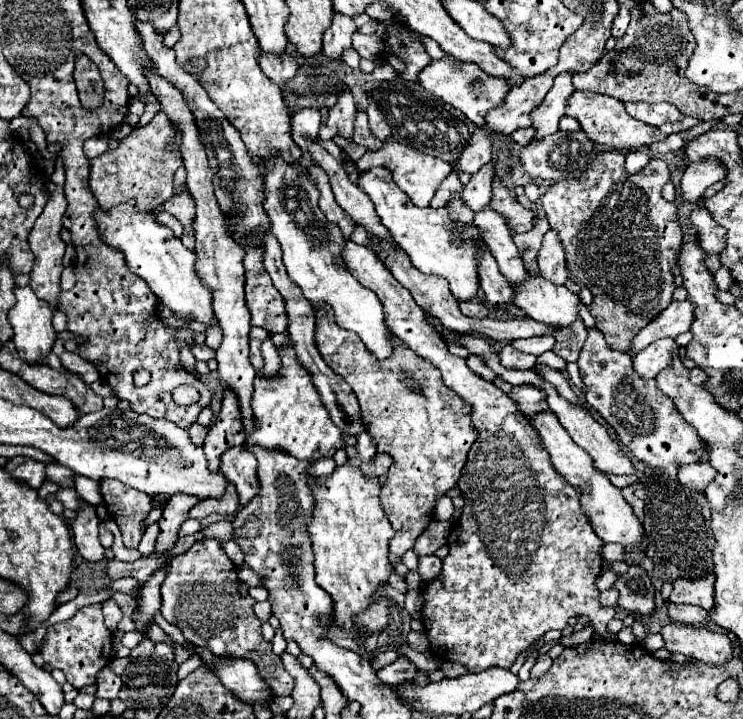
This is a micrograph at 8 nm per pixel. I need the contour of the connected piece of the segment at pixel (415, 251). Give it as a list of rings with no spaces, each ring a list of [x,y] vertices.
[[[373,167],[367,171],[359,171],[357,185],[369,195],[375,205],[377,217],[387,227],[391,239],[411,257],[411,263],[421,273],[441,275],[447,279],[449,289],[457,301],[469,301],[477,295],[479,279],[477,279],[477,261],[475,261],[475,239],[479,231],[475,225],[463,227],[453,223],[443,209],[433,207],[417,207],[411,203],[409,195],[405,195],[399,185],[391,179],[391,171],[385,167]]]

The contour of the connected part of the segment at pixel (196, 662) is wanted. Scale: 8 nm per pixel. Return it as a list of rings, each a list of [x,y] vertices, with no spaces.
[[[194,654],[188,660],[181,664],[179,667],[179,671],[177,672],[177,676],[179,680],[184,679],[190,673],[192,673],[195,669],[197,669],[202,664],[201,657],[197,654]]]

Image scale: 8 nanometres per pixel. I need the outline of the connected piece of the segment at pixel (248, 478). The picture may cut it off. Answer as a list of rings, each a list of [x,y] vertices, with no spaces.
[[[243,447],[229,449],[221,457],[221,469],[225,479],[235,483],[239,493],[239,507],[245,507],[257,493],[259,493],[259,481],[257,481],[257,459],[253,453],[245,451]]]

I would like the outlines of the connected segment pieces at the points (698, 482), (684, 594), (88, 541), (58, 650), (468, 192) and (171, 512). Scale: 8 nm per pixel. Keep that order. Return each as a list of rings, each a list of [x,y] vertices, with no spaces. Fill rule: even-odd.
[[[699,461],[699,463],[689,463],[689,465],[681,465],[679,467],[679,483],[683,487],[689,487],[691,491],[703,491],[707,487],[707,483],[713,481],[717,473],[713,471],[713,467],[707,461]]]
[[[715,573],[701,577],[701,579],[685,579],[679,577],[673,581],[673,591],[669,601],[671,603],[689,603],[697,607],[705,607],[707,611],[713,609],[713,585]]]
[[[83,503],[81,511],[77,511],[77,519],[73,523],[73,541],[75,541],[81,557],[91,563],[105,559],[105,549],[99,541],[97,529],[99,529],[99,525],[97,525],[97,515],[95,515],[93,507]]]
[[[89,605],[79,609],[71,619],[47,629],[41,655],[47,665],[51,665],[53,669],[61,669],[75,689],[81,689],[95,683],[99,669],[109,665],[109,661],[113,659],[111,637],[113,633],[103,623],[101,605]]]
[[[493,161],[487,163],[485,167],[481,167],[475,175],[471,175],[469,183],[463,187],[463,201],[467,207],[471,207],[473,211],[481,211],[481,207],[487,207],[491,201],[491,183],[493,183],[493,175],[495,175],[495,167]]]
[[[177,493],[173,497],[169,497],[169,503],[159,519],[159,539],[155,545],[155,551],[167,551],[169,547],[173,547],[173,543],[177,541],[177,531],[181,527],[183,521],[187,521],[189,517],[189,509],[197,503],[199,499],[193,495],[185,495],[185,493]]]

